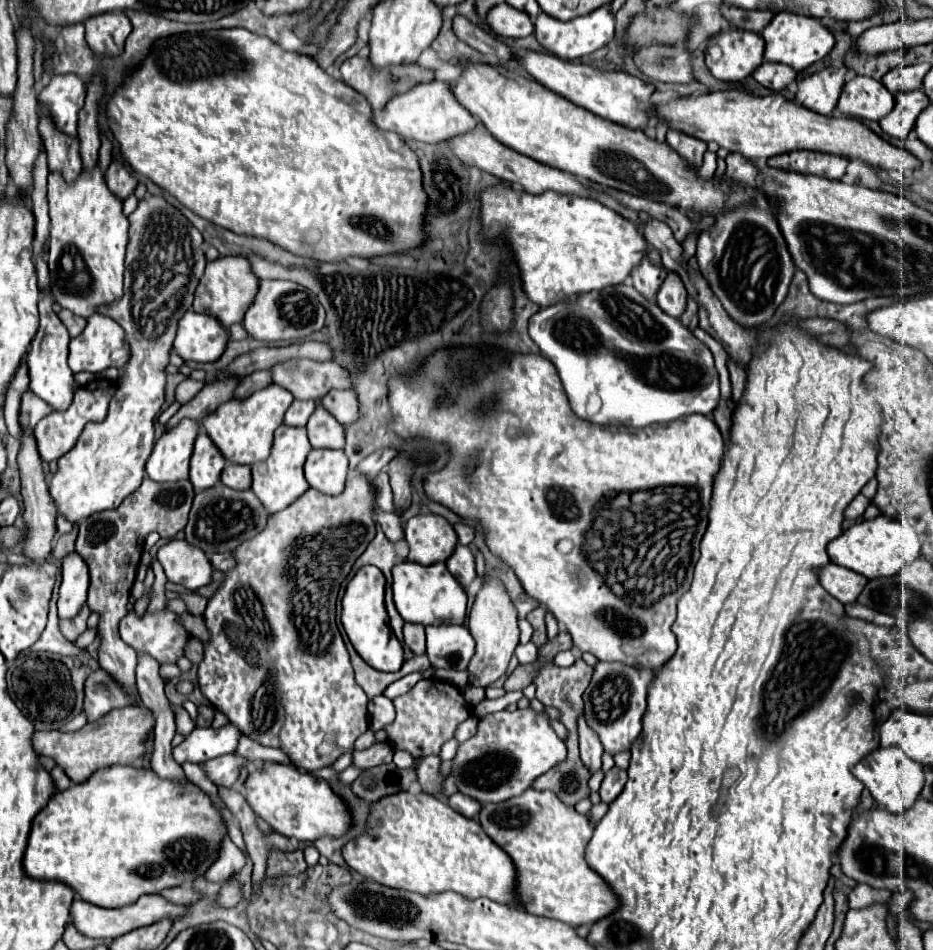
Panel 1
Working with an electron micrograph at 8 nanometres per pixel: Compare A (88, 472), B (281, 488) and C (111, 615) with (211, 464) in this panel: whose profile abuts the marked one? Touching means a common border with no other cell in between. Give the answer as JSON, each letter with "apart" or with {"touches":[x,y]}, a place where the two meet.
{"A":"apart","B":"apart","C":{"touches":[192,484]}}

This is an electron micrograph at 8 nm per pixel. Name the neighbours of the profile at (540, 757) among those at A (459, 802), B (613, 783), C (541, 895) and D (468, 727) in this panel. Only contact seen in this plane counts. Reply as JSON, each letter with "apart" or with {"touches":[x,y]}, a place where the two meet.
{"A":{"touches":[470,796]},"B":"apart","C":{"touches":[506,799]},"D":{"touches":[474,734]}}

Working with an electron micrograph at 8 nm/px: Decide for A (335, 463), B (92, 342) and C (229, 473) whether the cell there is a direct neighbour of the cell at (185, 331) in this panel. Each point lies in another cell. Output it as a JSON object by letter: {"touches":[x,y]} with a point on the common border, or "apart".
{"A":"apart","B":"apart","C":"apart"}

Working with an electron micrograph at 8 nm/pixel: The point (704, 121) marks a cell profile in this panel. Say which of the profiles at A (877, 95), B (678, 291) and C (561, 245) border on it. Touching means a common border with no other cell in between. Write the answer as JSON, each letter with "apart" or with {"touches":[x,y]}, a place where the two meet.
{"A":{"touches":[850,116]},"B":"apart","C":"apart"}

